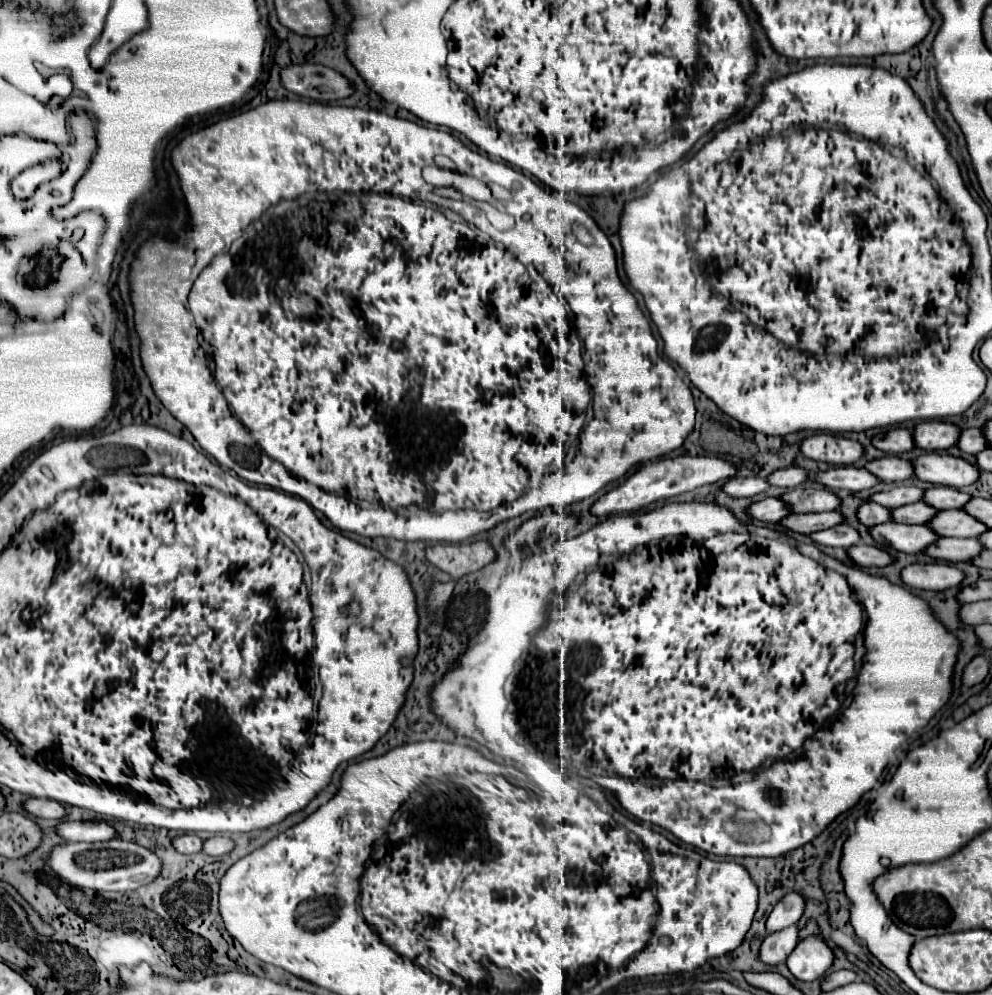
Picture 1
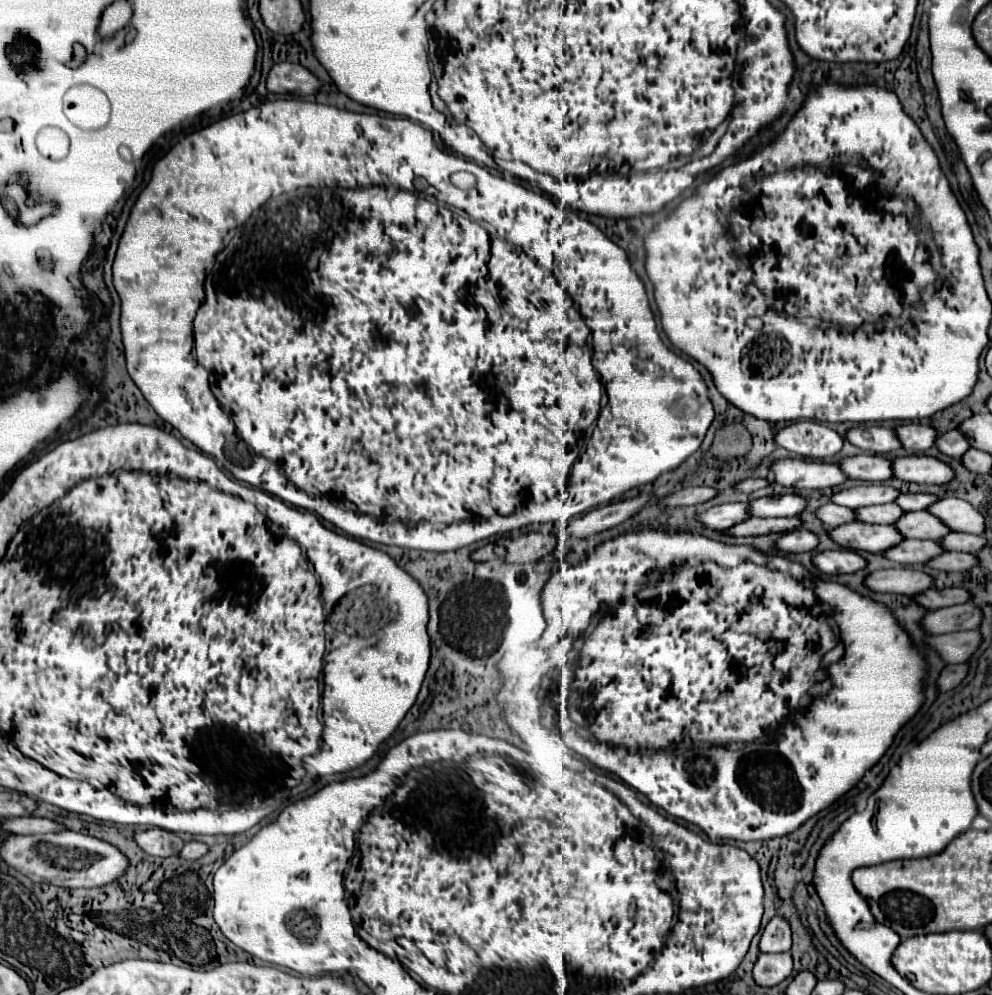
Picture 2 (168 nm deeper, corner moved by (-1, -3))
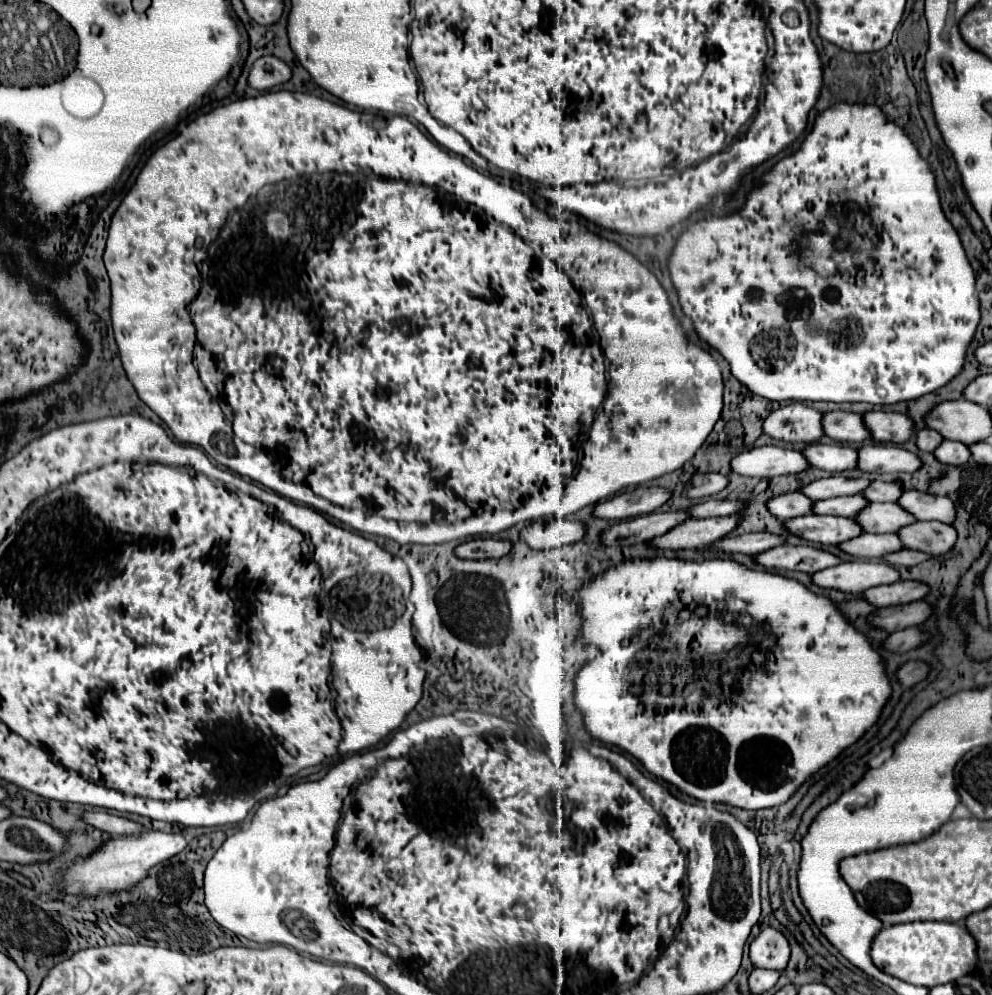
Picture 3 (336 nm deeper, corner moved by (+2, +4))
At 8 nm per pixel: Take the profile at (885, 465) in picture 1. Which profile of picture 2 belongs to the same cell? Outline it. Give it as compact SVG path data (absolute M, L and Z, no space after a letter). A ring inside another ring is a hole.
M854 455L854 457L844 457L838 461L840 471L848 479L858 479L858 481L886 481L892 479L890 471L890 459L882 455Z

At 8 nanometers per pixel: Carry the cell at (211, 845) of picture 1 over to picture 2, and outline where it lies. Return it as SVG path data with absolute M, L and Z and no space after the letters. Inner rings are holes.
M190 841L190 843L186 843L186 845L182 847L180 857L182 857L182 859L190 859L190 861L194 861L194 859L202 857L206 851L208 851L208 847L206 847L204 843L200 843L200 841Z

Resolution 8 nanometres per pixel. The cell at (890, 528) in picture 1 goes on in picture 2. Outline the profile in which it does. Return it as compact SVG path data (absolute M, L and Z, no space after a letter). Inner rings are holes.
M862 521L844 523L832 531L828 531L828 537L844 547L854 551L870 551L870 553L882 553L890 545L898 545L902 535L898 535L896 527L892 525L870 525Z

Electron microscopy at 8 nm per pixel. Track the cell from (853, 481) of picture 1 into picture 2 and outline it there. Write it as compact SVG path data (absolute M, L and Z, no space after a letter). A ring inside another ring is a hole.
M798 457L776 459L770 465L770 473L778 485L798 489L824 489L844 481L844 475L836 463L806 461Z

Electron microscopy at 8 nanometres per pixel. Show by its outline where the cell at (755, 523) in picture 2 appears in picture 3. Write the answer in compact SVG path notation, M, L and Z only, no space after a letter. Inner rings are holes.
M723 516L723 518L691 518L667 534L653 538L653 544L659 548L691 548L691 546L703 546L703 544L713 544L721 538L725 538L729 532L735 530L739 524L739 516Z

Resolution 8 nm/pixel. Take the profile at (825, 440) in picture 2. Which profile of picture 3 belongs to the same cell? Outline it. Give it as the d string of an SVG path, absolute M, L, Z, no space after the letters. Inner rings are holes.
M793 402L769 414L763 432L775 440L795 444L815 444L823 436L821 414L801 402Z

